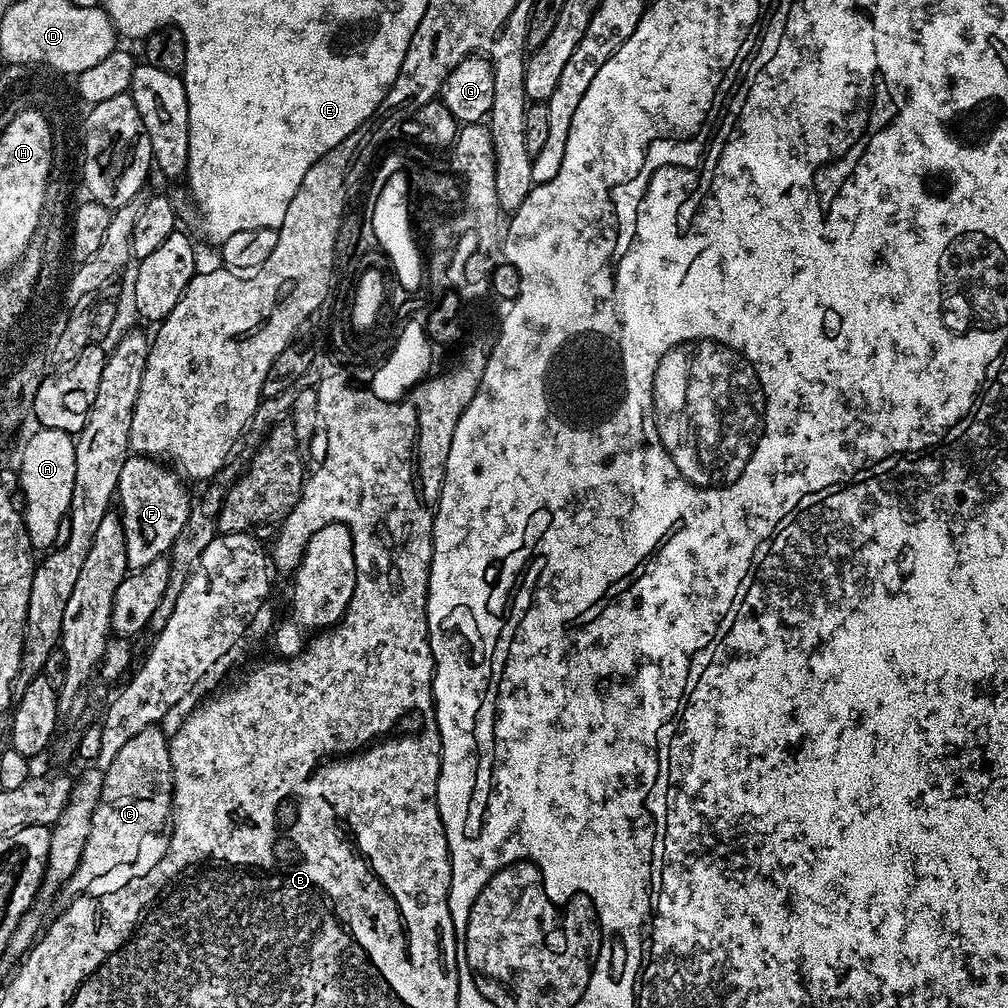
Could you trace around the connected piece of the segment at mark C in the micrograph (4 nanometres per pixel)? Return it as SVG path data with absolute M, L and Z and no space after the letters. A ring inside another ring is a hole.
M153 726L139 731L125 744L104 773L102 794L94 810L90 834L82 850L82 858L72 877L66 882L67 891L80 894L107 872L128 864L140 852L144 839L151 832L165 827L172 811L172 763L168 749L169 737L163 727Z

